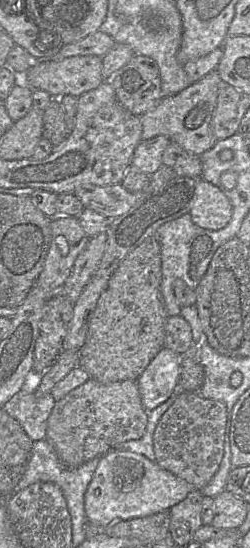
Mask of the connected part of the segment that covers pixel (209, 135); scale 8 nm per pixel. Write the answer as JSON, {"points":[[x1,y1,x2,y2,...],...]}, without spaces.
{"points":[[215,69,199,81,191,83,179,93,162,97,154,108,140,116,142,140,164,135,171,143,178,144,189,154,198,157,209,150,218,140,213,132,212,118,221,81,222,79]]}

